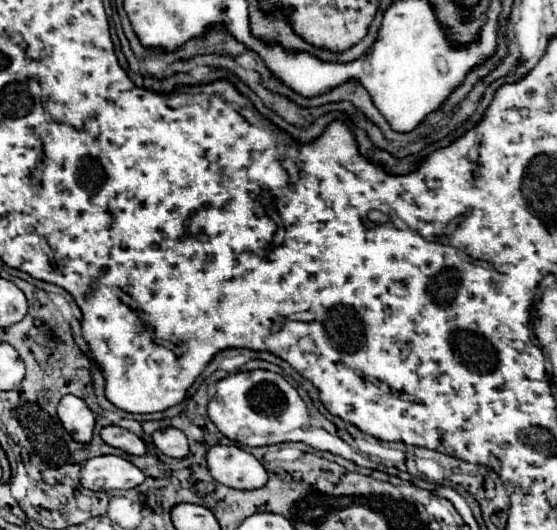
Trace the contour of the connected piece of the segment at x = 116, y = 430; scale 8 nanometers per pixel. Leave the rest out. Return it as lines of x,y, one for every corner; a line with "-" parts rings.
116,425
104,427
102,439
104,439
104,443
122,449
128,455
144,455
146,453
146,445
140,437
136,437
128,429
122,429
122,427
116,427

